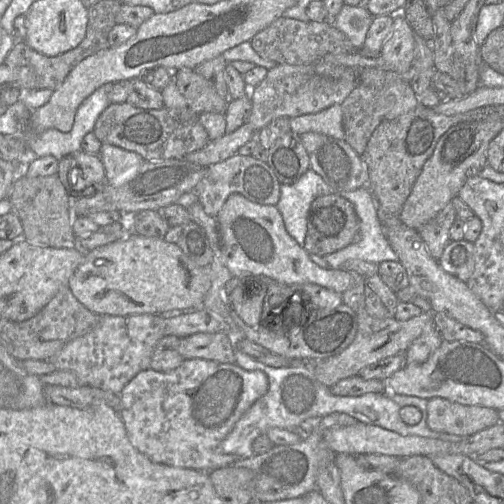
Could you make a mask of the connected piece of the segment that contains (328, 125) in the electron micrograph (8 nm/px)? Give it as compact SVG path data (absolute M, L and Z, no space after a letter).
M332 105L318 113L290 119L290 130L298 135L315 132L335 139L345 140L342 105Z

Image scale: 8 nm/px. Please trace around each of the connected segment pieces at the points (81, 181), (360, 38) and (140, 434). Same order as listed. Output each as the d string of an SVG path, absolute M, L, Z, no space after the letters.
M80 151L73 157L68 174L68 183L72 190L82 191L88 186L101 186L105 182L105 169L99 155Z
M344 4L332 24L347 36L355 48L361 49L372 20L373 16L364 5Z
M200 358L184 359L180 366L169 372L148 368L132 378L120 392L120 416L131 444L151 461L209 473L232 466L239 460L233 454L224 453L221 442L267 390L268 377L262 371L248 371L235 363L220 363Z

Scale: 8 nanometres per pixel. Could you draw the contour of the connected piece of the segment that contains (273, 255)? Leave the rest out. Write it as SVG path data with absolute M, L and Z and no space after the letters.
M234 193L227 198L216 221L225 263L232 277L264 276L287 285L313 283L341 294L353 285L353 273L342 268L324 269L310 259L309 253L288 234L282 215L274 205L254 203Z

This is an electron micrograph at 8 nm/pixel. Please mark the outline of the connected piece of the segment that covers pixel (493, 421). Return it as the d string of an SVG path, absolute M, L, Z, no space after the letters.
M441 397L428 399L427 411L427 424L431 430L461 437L501 423L495 409L463 405Z

